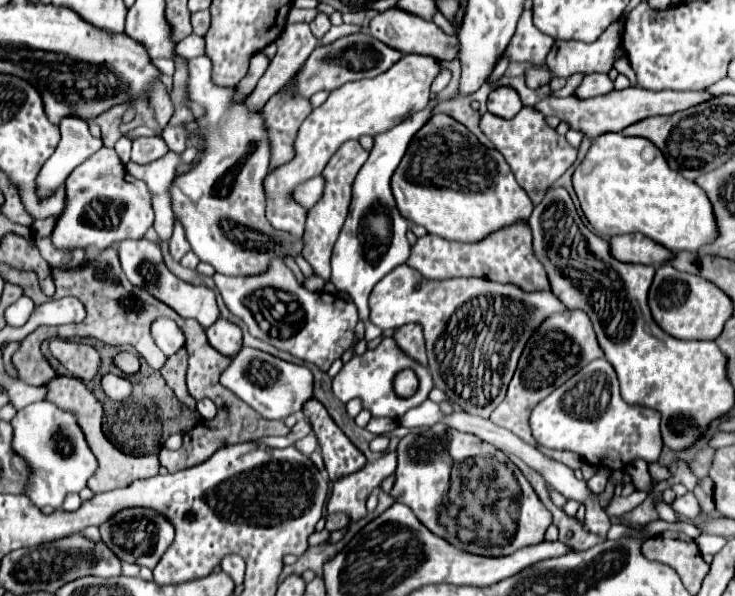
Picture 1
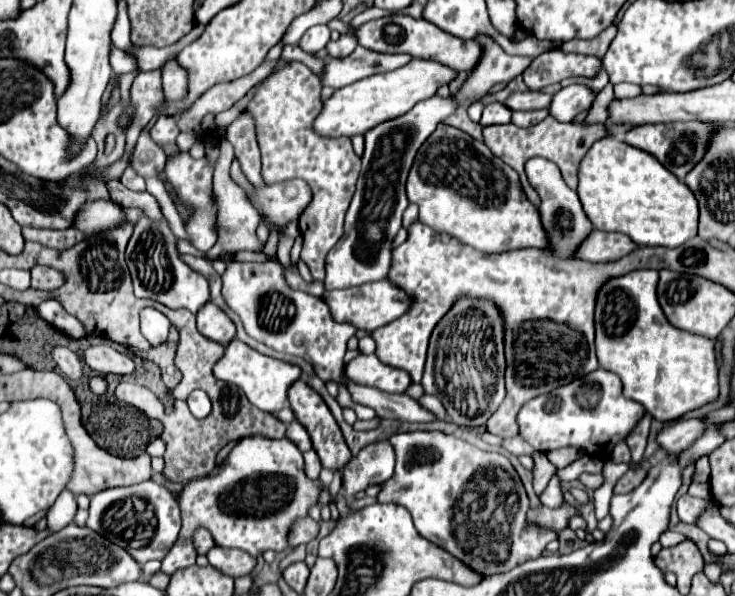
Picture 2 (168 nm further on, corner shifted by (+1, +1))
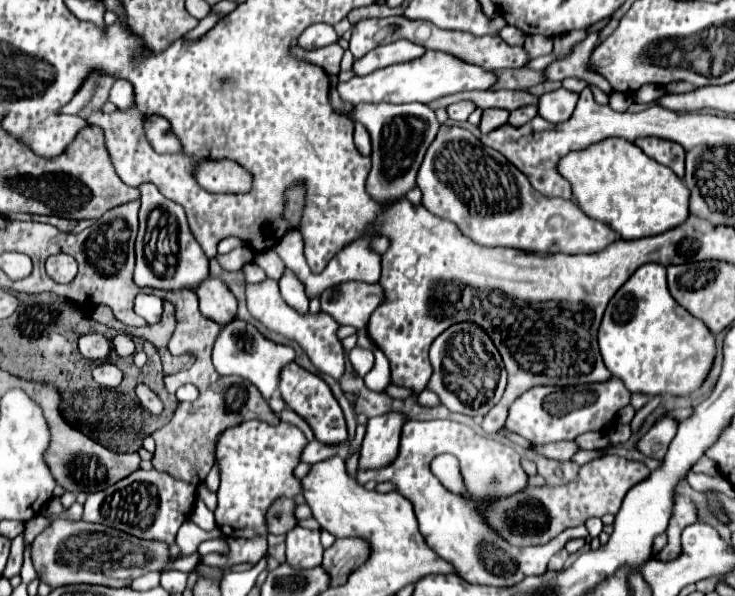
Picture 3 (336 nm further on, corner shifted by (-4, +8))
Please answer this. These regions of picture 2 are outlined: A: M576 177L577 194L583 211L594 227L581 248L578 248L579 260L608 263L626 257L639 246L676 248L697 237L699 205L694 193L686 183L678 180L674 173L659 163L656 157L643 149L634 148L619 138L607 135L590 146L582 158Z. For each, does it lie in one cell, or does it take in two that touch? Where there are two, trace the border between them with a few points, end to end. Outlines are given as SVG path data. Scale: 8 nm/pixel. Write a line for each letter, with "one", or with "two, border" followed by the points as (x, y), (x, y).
A: two, border (594, 228), (623, 232), (638, 246)

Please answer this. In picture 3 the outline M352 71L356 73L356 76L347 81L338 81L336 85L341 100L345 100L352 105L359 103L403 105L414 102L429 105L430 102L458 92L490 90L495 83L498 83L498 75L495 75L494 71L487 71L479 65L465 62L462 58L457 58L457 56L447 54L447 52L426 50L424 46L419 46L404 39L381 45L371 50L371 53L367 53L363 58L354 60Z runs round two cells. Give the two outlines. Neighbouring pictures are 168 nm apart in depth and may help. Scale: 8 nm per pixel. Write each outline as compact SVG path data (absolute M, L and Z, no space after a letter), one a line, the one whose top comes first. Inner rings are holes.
M404 39L391 44L381 45L371 50L363 58L354 60L352 71L358 76L365 76L392 64L415 61L425 54L426 48Z
M426 50L415 61L392 64L375 70L365 76L354 76L347 81L338 81L336 90L342 101L357 105L359 103L408 104L419 102L429 105L444 96L464 91L484 91L498 83L498 75L479 65L465 62L462 58L447 52Z

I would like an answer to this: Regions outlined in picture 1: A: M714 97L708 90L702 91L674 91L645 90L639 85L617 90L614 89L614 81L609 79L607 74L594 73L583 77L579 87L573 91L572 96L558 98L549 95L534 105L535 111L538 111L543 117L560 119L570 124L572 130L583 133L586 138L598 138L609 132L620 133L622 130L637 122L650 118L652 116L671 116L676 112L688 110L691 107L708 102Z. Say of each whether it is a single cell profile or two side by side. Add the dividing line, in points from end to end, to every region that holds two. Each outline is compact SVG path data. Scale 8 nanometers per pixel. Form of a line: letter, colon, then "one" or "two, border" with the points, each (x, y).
A: two, border (613, 89), (603, 95), (596, 95), (587, 99), (578, 99), (572, 96)

